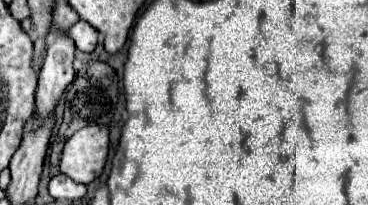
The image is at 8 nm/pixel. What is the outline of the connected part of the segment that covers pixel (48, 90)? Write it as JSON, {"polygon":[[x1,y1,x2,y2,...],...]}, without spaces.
{"polygon":[[56,31,52,35,52,41,48,41,46,59,44,59,44,65,38,77,38,89,36,89,36,109,40,117,48,115,54,109,66,85,72,83,74,51,76,51,76,45,66,31]]}

